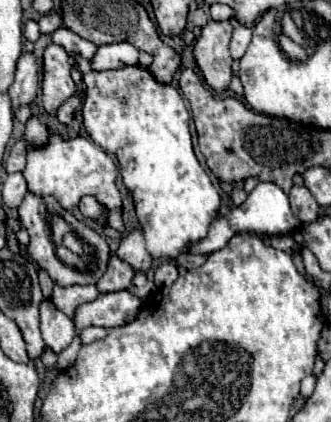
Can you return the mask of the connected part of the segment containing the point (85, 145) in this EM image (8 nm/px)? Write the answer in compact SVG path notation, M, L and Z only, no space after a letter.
M50 135L50 143L46 147L38 147L28 153L28 163L22 173L32 193L54 195L64 209L78 205L82 195L92 193L108 211L112 211L112 223L108 225L122 231L122 199L116 187L118 171L112 155L94 141L84 137L62 139L60 135Z

